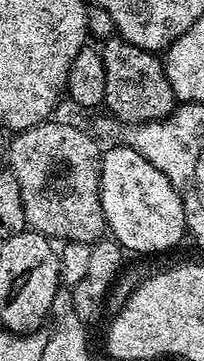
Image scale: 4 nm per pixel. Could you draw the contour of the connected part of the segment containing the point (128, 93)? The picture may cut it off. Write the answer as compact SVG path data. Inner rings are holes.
M119 36L103 43L106 64L106 96L104 106L120 124L154 122L168 117L178 99L164 71L163 61L153 51L143 50ZM157 58L157 59L156 59Z

